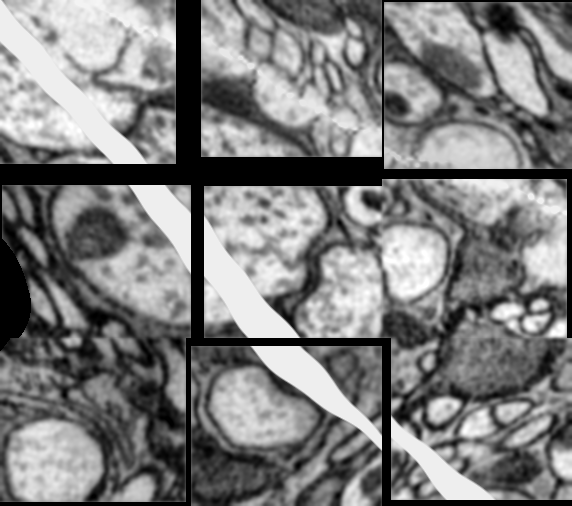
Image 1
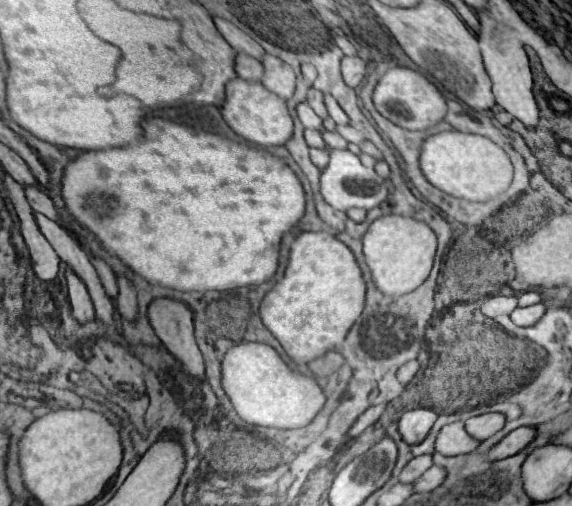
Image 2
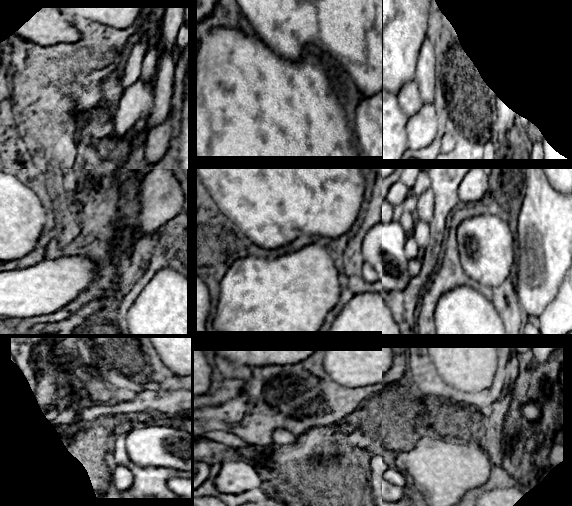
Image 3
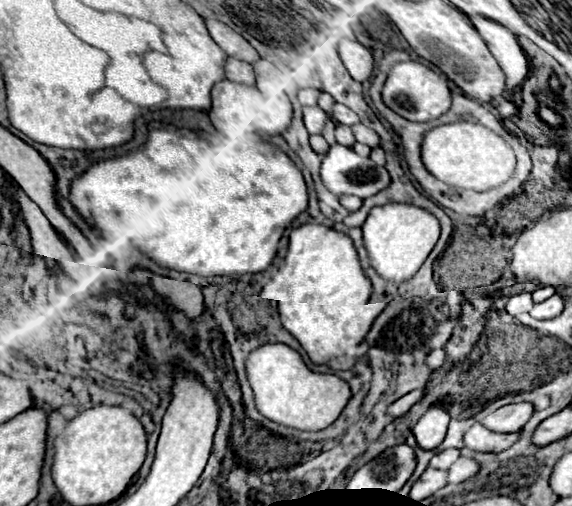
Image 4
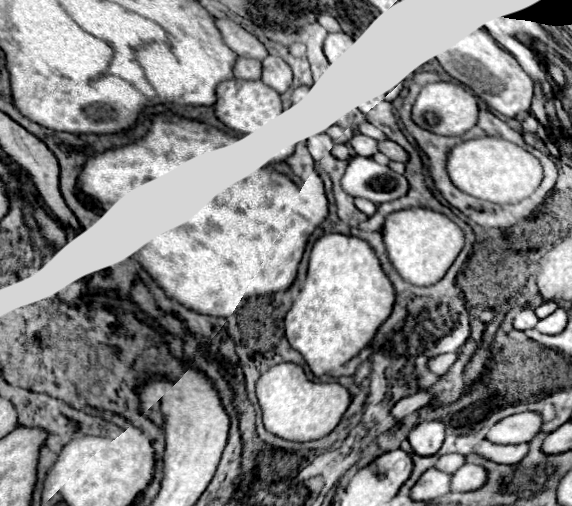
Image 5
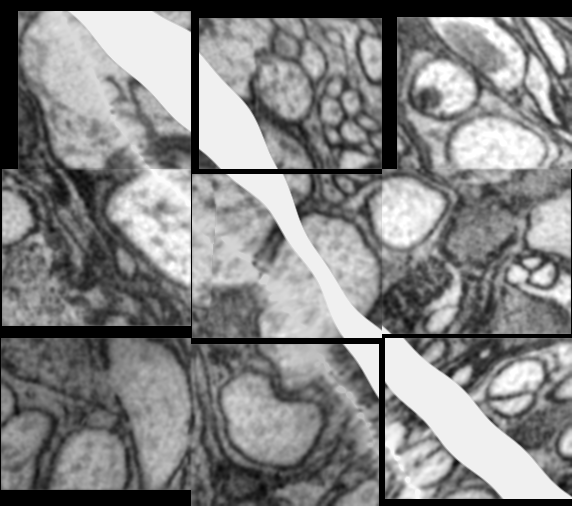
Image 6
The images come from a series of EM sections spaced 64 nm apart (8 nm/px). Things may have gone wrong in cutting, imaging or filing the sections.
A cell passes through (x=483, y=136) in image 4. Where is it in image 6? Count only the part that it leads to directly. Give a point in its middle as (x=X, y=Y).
(x=490, y=147)

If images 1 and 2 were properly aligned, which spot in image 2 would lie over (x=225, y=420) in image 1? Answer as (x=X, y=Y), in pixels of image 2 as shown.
(x=233, y=394)

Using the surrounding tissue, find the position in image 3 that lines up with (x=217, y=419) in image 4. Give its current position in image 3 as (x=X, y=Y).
(x=96, y=291)

